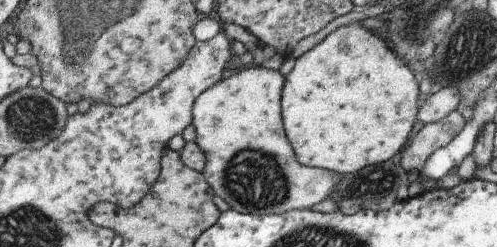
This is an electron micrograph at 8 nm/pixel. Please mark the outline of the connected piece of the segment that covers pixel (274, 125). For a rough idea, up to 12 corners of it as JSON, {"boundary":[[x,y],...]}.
{"boundary":[[240,68],[193,110],[203,174],[241,214],[313,208],[341,176],[285,134],[287,78]]}

